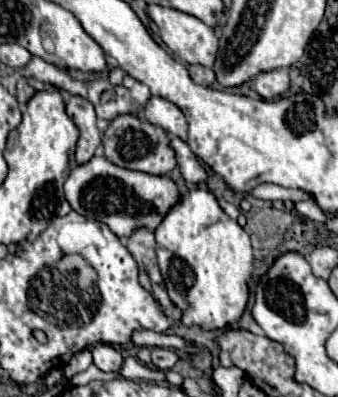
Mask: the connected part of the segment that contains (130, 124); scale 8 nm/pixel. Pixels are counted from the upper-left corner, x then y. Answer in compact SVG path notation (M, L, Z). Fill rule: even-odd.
M132 114L116 116L102 136L102 146L104 146L106 158L120 168L162 176L176 166L174 150L168 144L166 132L160 126L154 126L148 120L142 120L140 116L132 116Z

